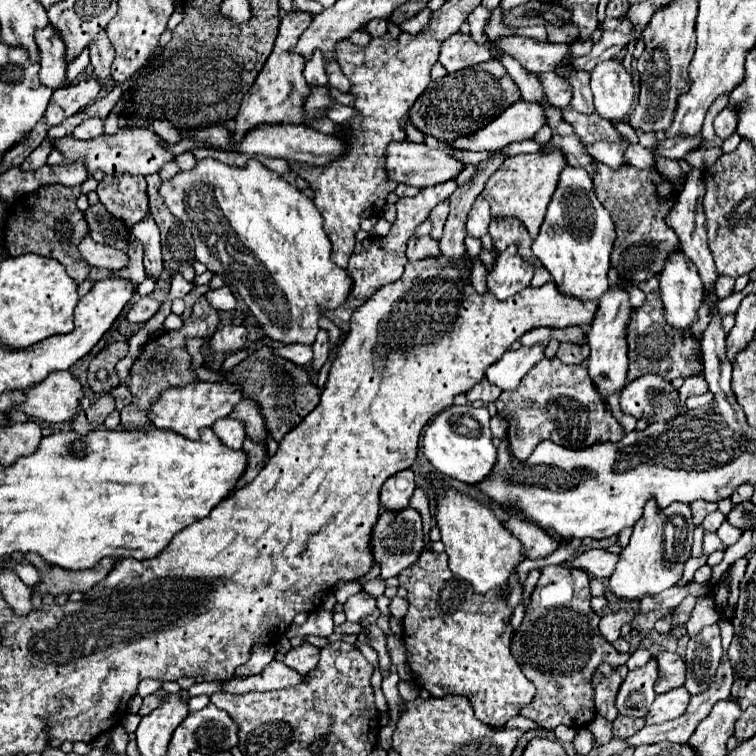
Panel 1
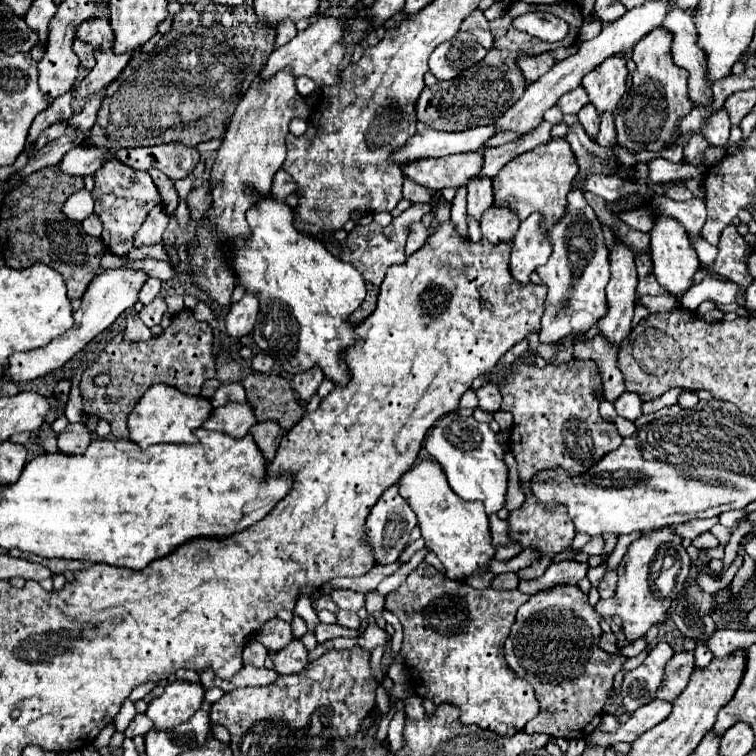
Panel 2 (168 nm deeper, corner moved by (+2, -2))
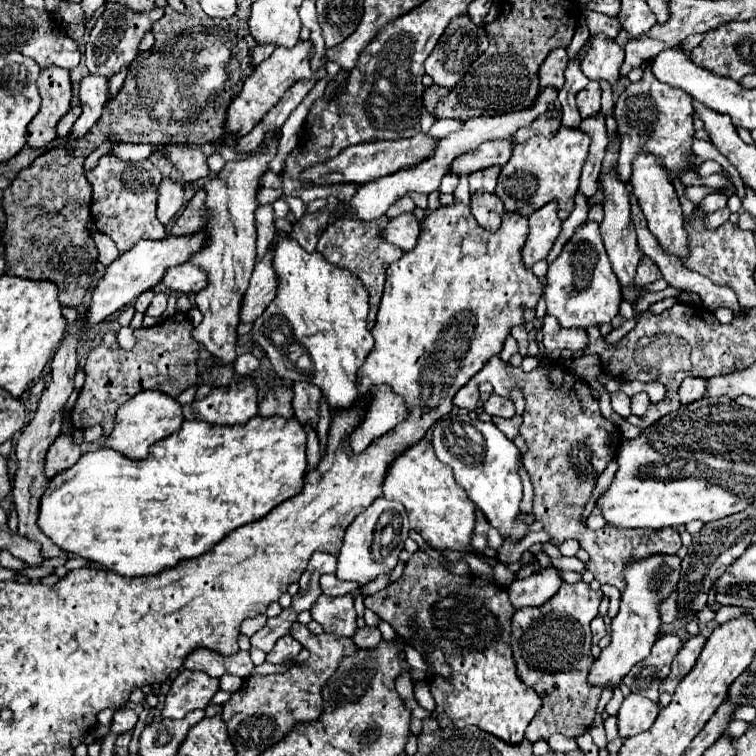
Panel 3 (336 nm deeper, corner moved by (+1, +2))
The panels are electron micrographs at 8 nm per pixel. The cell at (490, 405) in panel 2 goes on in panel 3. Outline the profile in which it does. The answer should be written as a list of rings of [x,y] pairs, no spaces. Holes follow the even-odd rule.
[[[491,394],[485,404],[483,404],[483,410],[491,416],[501,416],[501,418],[513,418],[515,416],[515,406],[509,398],[503,398],[503,396],[497,396],[497,394]]]

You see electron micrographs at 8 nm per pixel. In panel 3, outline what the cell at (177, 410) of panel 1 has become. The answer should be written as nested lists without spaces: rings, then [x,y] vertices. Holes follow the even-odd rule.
[[[155,390],[139,392],[135,398],[131,398],[123,406],[119,406],[119,410],[115,414],[115,428],[107,436],[107,440],[103,442],[103,448],[113,448],[113,450],[117,450],[123,456],[133,458],[133,460],[147,458],[151,444],[173,434],[175,430],[179,430],[179,424],[183,424],[183,416],[179,414],[179,406],[181,404],[167,394],[163,396]]]

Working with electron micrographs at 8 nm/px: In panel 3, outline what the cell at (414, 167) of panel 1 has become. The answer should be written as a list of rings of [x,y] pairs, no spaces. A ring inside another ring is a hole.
[[[499,138],[499,140],[487,140],[481,146],[477,146],[475,150],[459,156],[453,166],[451,172],[455,174],[471,174],[475,170],[483,170],[487,166],[503,166],[513,152],[513,140],[511,138]]]

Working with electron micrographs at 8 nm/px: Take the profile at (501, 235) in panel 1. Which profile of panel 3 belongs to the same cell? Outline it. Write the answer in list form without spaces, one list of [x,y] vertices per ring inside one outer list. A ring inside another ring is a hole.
[[[485,190],[471,194],[471,214],[477,220],[477,224],[483,226],[485,230],[497,230],[503,212],[505,212],[503,202],[499,202],[495,194]]]

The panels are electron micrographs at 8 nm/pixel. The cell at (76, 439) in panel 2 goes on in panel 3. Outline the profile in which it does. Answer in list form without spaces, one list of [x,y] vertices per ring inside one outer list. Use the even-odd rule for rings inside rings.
[[[59,436],[47,450],[43,474],[47,480],[53,480],[57,474],[71,468],[81,456],[81,448],[73,442],[71,436]]]

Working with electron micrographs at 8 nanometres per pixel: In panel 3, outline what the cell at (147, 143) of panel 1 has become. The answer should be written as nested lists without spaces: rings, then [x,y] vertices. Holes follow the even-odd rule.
[[[165,146],[175,168],[183,174],[185,182],[195,182],[199,178],[209,176],[207,156],[197,146]]]

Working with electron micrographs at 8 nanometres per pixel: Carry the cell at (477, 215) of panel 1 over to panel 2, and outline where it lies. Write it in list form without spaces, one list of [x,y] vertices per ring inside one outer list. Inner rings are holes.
[[[480,178],[478,182],[468,182],[468,216],[480,222],[482,214],[492,206],[492,180]]]

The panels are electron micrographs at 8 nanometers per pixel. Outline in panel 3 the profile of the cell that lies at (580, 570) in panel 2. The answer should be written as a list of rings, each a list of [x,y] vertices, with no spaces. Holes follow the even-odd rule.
[[[549,566],[547,570],[541,570],[539,574],[533,574],[523,580],[515,580],[507,588],[507,592],[509,592],[509,600],[513,608],[519,610],[525,606],[543,606],[559,590],[561,584],[563,580],[559,578],[557,570]]]

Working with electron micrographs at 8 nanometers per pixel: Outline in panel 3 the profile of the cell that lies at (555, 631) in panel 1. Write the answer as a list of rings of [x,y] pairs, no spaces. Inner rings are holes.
[[[575,582],[575,584],[563,584],[555,596],[551,596],[541,608],[523,608],[517,610],[513,616],[513,626],[511,626],[511,648],[513,656],[517,662],[517,676],[521,678],[523,684],[533,688],[539,698],[541,698],[541,708],[531,720],[525,738],[533,744],[539,740],[549,740],[553,734],[563,734],[567,738],[577,738],[593,722],[595,708],[601,696],[601,690],[595,690],[587,686],[587,672],[593,662],[591,656],[591,630],[589,624],[597,616],[597,608],[601,604],[603,592],[601,590],[591,590],[589,584],[585,582]]]

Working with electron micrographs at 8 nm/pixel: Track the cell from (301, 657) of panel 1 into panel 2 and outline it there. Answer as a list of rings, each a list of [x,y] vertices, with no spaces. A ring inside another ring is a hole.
[[[292,640],[274,656],[274,668],[280,674],[300,674],[308,666],[308,650],[300,640]]]

